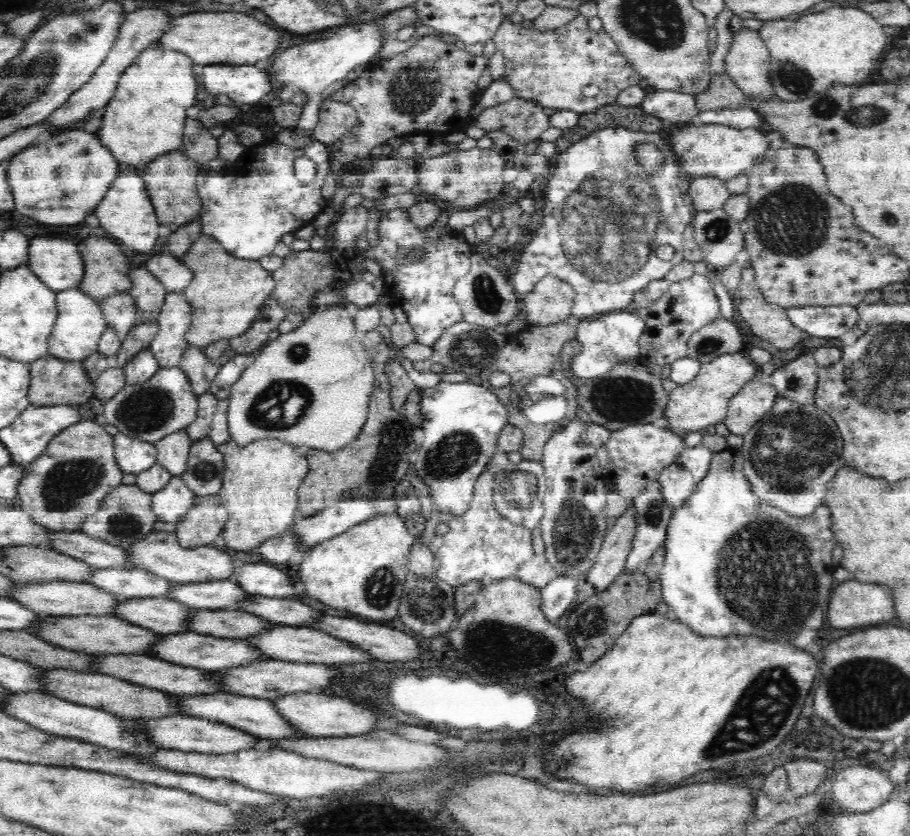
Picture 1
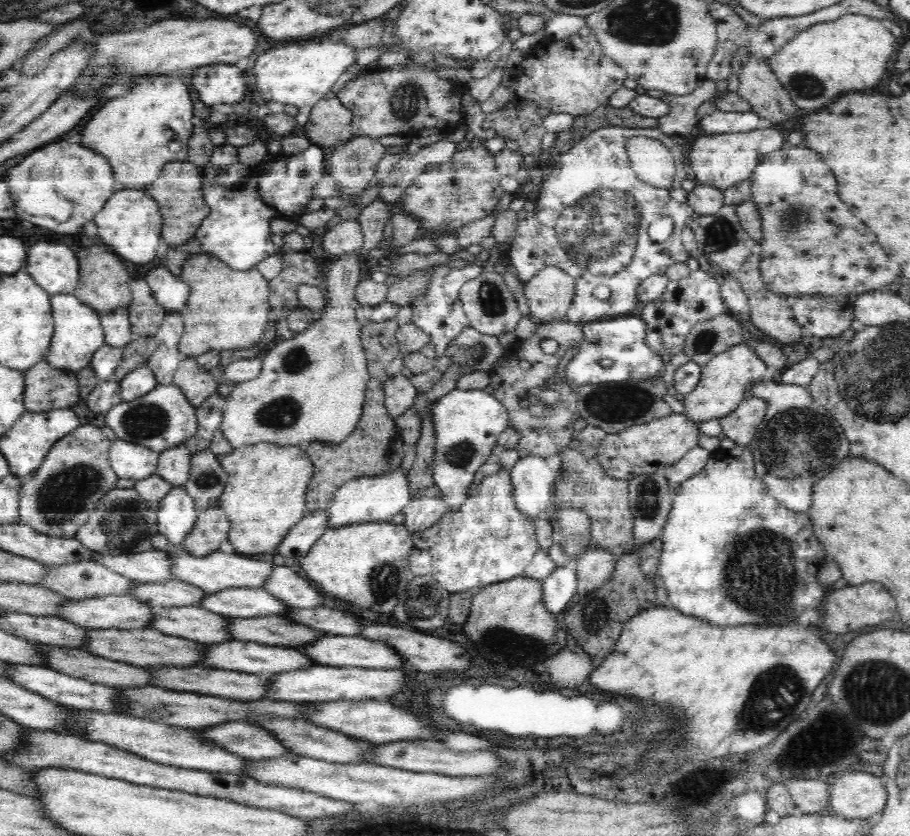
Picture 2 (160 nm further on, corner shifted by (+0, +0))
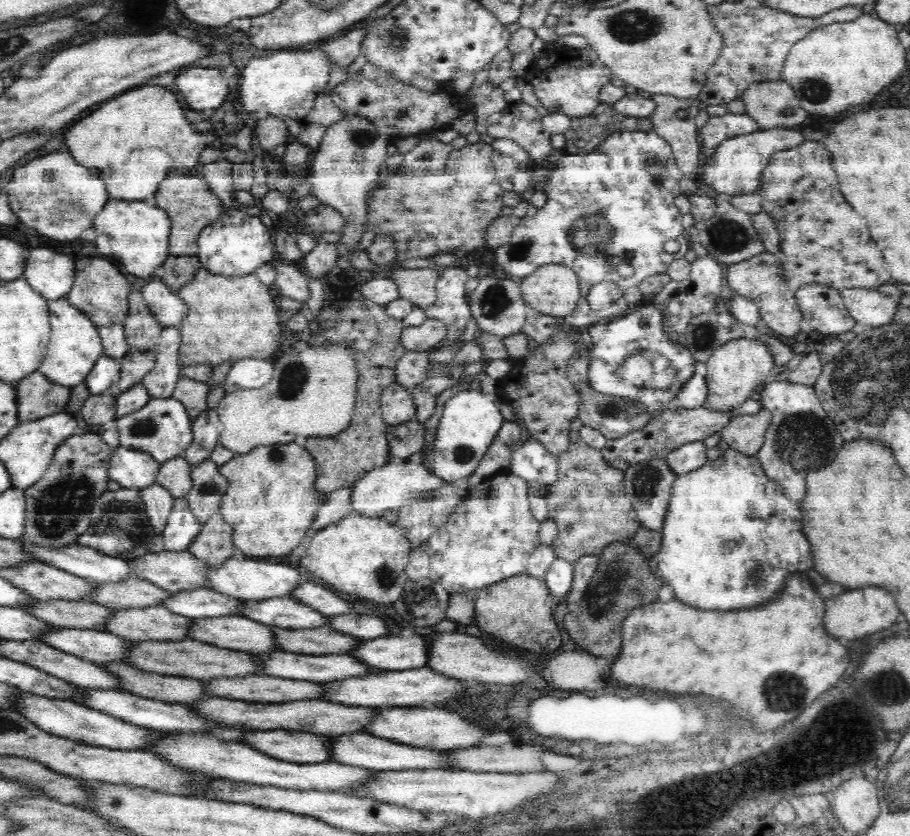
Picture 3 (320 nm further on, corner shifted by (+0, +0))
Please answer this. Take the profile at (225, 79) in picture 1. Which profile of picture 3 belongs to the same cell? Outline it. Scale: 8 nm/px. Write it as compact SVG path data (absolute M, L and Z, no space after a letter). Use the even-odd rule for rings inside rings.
M190 68L174 78L174 88L192 110L206 110L222 106L230 93L220 72L214 68Z

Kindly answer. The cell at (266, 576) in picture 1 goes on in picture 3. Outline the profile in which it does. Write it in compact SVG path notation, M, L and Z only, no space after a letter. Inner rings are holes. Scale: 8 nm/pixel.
M308 579L300 581L291 590L291 598L306 604L306 606L322 613L324 616L338 616L339 613L350 614L353 612L351 603L342 600L340 596L326 589L325 586Z

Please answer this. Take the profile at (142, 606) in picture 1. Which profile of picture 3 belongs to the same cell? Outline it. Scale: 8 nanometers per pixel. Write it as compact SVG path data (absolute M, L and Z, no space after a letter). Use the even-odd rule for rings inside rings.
M216 616L216 617L192 617L191 625L187 628L190 639L198 640L208 645L234 651L246 651L247 653L260 654L260 652L274 652L277 650L275 640L272 639L270 626L256 623L246 616Z

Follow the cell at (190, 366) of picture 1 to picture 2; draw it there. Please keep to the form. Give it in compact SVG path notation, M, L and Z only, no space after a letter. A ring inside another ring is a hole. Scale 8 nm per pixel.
M184 357L173 376L172 383L180 385L189 403L196 409L204 404L204 400L212 395L219 385L219 381L215 380L208 370L197 364L195 357Z

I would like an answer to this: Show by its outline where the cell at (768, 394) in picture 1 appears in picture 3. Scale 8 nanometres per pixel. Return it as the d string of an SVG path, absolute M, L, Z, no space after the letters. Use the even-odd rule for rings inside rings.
M762 407L755 415L738 415L732 417L718 433L721 440L736 452L756 457L766 436L771 414Z

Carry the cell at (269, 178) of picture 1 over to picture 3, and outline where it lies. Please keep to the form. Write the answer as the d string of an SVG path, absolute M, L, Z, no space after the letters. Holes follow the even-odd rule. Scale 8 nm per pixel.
M225 205L218 220L199 233L196 244L198 245L197 257L203 268L212 273L224 273L226 276L241 276L254 273L260 266L274 261L276 254L272 248L273 232L269 231L264 223L248 216L244 209Z

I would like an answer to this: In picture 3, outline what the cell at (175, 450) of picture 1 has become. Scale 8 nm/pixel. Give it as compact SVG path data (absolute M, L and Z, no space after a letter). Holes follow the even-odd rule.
M182 455L166 460L160 466L156 483L169 489L175 498L186 497L192 488L192 467Z

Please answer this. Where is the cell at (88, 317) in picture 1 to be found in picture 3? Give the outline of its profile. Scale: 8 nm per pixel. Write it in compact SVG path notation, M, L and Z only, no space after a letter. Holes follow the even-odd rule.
M65 297L58 300L50 300L50 327L51 337L48 345L48 354L42 360L39 371L45 373L49 380L70 387L80 384L90 374L96 360L103 355L103 344L98 332L98 326L94 325L91 317L74 308Z

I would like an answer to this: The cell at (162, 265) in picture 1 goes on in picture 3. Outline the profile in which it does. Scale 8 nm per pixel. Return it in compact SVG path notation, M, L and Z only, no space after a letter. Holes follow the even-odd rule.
M160 278L140 283L140 291L149 311L157 318L163 329L180 327L188 307L178 291L170 289Z

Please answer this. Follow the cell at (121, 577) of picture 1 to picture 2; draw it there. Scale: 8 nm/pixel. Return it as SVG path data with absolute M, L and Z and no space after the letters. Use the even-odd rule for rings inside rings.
M176 579L166 582L138 583L130 590L130 595L134 595L152 608L164 605L198 606L204 593L206 592L198 586Z

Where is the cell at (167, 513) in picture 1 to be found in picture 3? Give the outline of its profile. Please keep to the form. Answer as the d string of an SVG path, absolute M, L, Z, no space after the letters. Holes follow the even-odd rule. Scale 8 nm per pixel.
M176 497L163 530L164 548L170 552L188 551L203 528L203 523L194 517L186 497Z

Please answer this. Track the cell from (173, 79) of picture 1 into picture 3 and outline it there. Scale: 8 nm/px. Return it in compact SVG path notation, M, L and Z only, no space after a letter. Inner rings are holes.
M164 88L128 90L77 121L64 136L77 164L102 168L110 200L153 201L159 184L175 170L193 171L200 152L212 143L208 133L192 131L176 96Z

